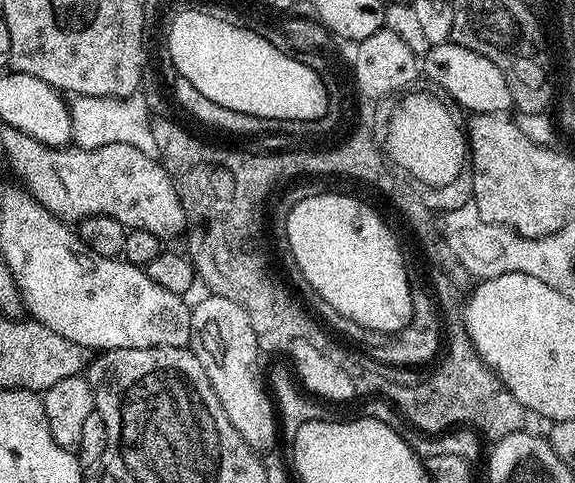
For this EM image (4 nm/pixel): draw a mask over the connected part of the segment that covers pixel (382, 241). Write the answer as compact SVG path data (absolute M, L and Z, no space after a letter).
M310 193L310 203L302 203L302 207L290 215L284 235L294 254L293 266L304 273L308 285L312 285L332 309L344 313L344 317L356 321L356 325L373 331L401 333L411 326L410 318L414 319L416 314L410 292L412 279L406 276L406 259L389 225L368 204L350 195Z

